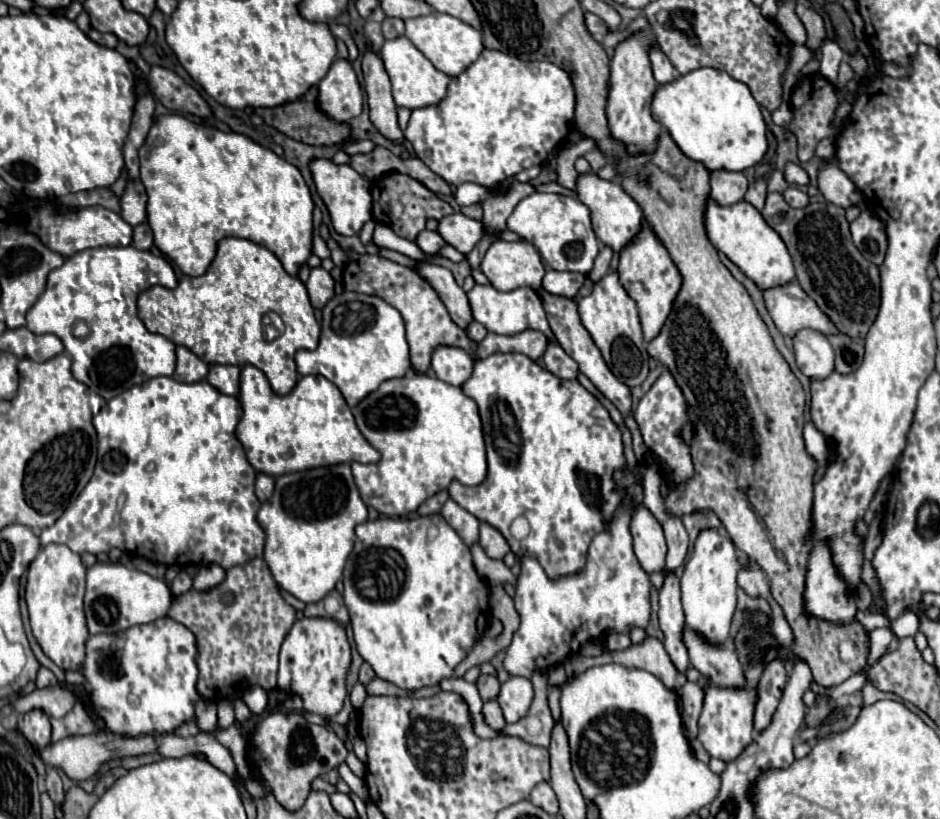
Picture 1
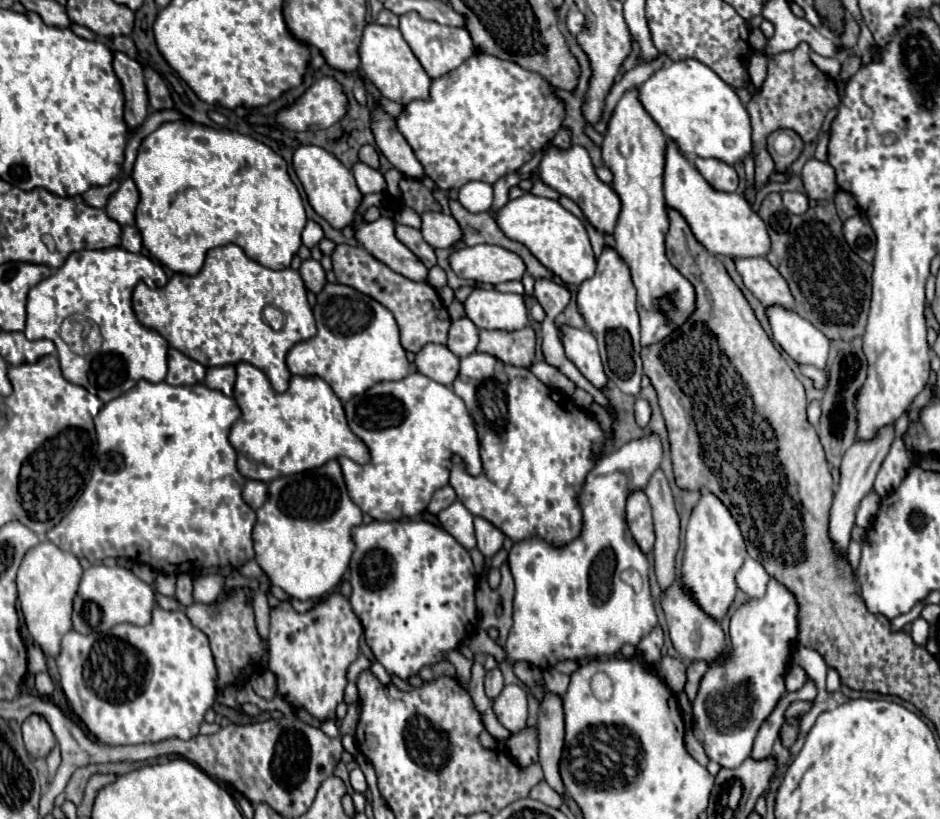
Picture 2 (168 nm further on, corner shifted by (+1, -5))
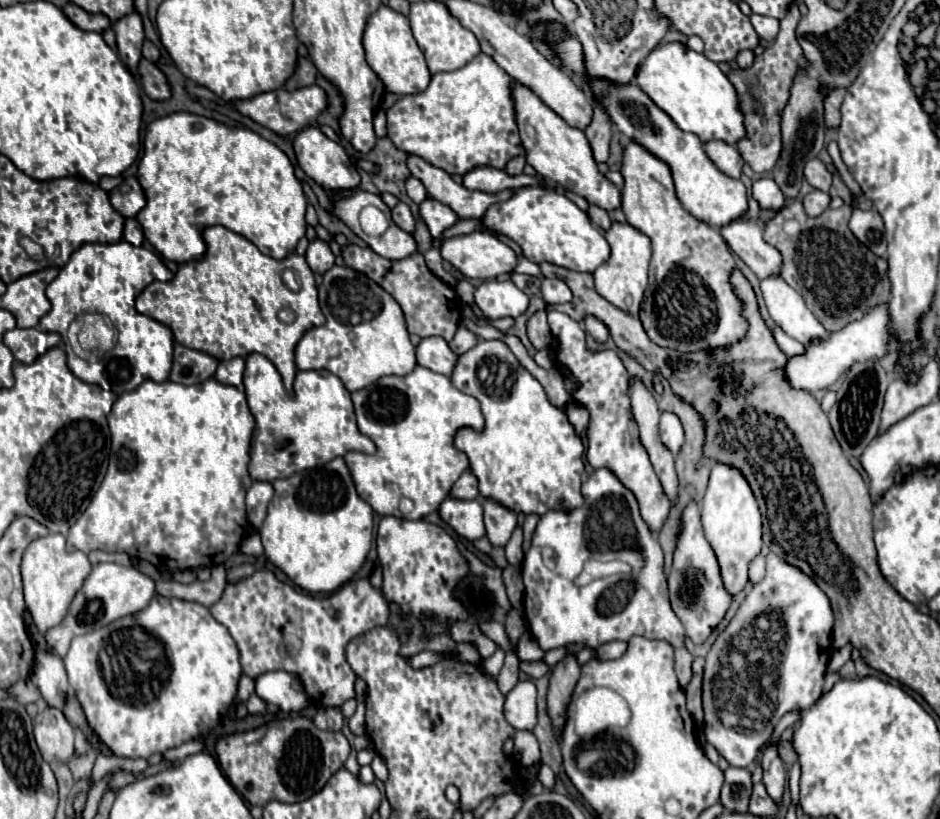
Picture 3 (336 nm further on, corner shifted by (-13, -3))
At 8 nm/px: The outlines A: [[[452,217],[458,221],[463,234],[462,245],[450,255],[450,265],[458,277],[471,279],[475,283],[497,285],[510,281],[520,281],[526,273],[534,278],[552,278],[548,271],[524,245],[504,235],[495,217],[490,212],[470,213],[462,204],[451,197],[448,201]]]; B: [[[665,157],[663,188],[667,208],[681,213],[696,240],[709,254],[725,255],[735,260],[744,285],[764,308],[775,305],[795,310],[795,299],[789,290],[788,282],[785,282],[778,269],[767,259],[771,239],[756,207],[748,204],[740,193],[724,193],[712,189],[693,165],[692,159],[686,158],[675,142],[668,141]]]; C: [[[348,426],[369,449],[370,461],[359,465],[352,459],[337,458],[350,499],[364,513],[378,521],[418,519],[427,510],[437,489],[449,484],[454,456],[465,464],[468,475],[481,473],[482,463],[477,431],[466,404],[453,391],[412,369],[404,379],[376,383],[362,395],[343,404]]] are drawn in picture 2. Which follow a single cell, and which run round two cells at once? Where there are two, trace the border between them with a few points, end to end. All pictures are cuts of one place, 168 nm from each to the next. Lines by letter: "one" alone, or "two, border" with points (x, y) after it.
A: two, border (462, 245), (490, 243), (513, 250), (523, 261), (527, 272)
B: two, border (766, 258), (760, 255), (750, 258), (737, 258), (735, 260)
C: one

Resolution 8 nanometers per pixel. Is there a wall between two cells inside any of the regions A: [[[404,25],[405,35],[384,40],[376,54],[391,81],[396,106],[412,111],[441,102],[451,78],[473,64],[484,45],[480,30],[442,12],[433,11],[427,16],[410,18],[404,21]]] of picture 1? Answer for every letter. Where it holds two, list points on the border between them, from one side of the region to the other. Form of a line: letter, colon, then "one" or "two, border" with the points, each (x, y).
A: two, border (405, 35), (440, 71), (450, 78)

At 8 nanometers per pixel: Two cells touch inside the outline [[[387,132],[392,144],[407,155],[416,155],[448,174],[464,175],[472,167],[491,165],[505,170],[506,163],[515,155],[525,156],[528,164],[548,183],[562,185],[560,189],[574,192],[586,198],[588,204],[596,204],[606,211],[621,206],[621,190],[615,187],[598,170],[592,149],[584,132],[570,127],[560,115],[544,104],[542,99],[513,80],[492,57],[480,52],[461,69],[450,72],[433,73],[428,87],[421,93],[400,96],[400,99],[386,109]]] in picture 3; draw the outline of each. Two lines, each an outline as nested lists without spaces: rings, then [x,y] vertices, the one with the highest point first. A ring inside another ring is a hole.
[[[480,52],[461,69],[433,73],[428,87],[421,93],[400,96],[386,109],[387,132],[392,144],[407,155],[416,155],[448,174],[464,175],[472,167],[491,165],[505,170],[506,163],[515,155],[525,156],[514,116],[512,98],[513,77],[499,67],[492,57]]]
[[[515,80],[512,84],[512,98],[521,147],[525,149],[525,159],[535,169],[537,176],[550,184],[554,181],[562,185],[560,189],[585,197],[588,204],[596,204],[608,212],[621,206],[621,190],[598,170],[584,132],[570,127],[532,89]]]

